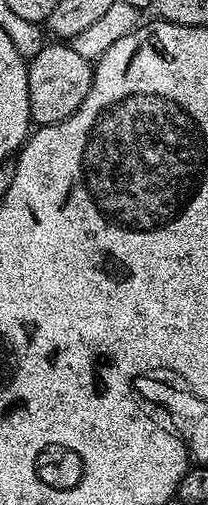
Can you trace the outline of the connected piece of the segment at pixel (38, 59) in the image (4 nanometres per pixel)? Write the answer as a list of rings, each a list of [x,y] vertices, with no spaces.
[[[44,44],[43,49],[37,51],[37,55],[27,61],[27,74],[29,75],[29,111],[31,112],[32,122],[36,126],[41,126],[61,123],[65,119],[69,119],[69,115],[73,115],[73,111],[77,111],[77,107],[81,107],[81,99],[85,99],[85,95],[89,95],[92,72],[92,62],[82,58],[78,51],[76,51],[74,44]]]

